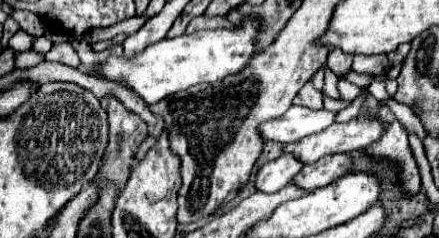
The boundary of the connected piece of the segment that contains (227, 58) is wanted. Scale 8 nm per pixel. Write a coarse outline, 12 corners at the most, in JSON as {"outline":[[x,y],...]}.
{"outline":[[260,21],[162,39],[94,73],[154,105],[244,69]]}

